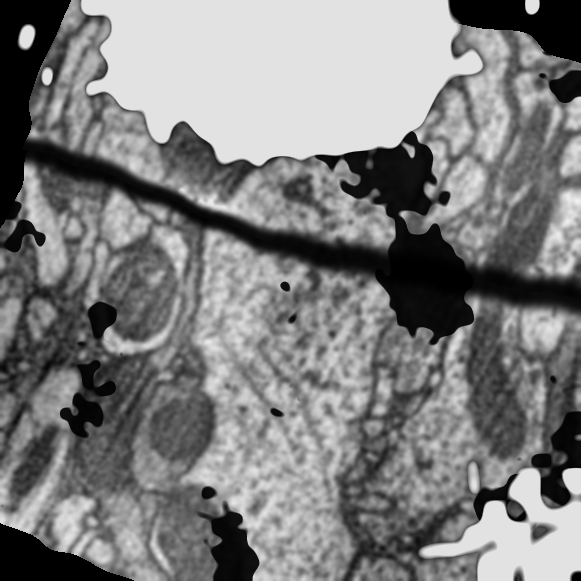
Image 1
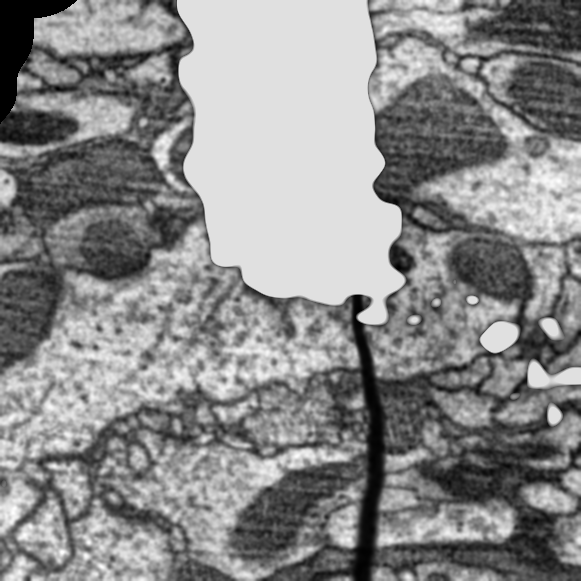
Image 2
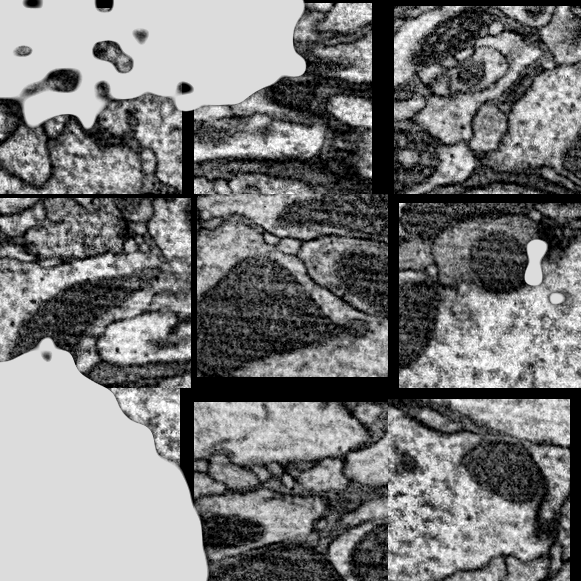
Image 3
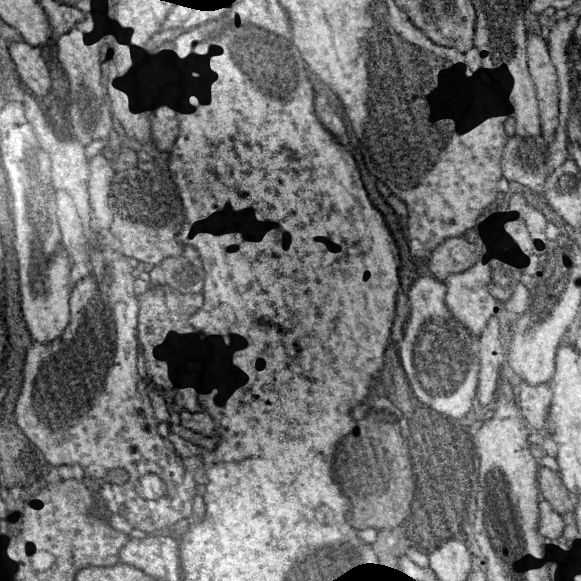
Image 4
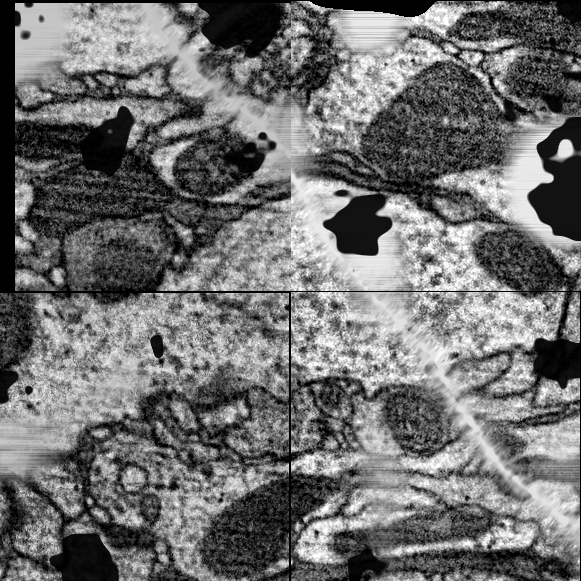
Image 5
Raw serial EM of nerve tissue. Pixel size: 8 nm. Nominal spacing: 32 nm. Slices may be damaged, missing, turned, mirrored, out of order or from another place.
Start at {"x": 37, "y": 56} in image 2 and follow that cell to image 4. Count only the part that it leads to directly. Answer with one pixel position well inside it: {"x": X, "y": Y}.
{"x": 560, "y": 500}

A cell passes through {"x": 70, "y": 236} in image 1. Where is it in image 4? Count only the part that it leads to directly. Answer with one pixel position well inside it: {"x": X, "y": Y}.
{"x": 518, "y": 303}

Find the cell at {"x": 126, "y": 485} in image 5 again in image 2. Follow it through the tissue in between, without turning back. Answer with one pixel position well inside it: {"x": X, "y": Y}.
{"x": 140, "y": 460}

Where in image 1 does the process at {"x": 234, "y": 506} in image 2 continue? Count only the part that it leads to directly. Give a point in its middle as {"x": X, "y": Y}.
{"x": 483, "y": 429}

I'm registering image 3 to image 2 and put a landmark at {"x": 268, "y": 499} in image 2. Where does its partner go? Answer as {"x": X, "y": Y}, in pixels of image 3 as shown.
{"x": 49, "y": 312}

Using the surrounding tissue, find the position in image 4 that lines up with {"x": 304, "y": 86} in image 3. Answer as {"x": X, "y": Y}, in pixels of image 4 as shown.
{"x": 66, "y": 111}

